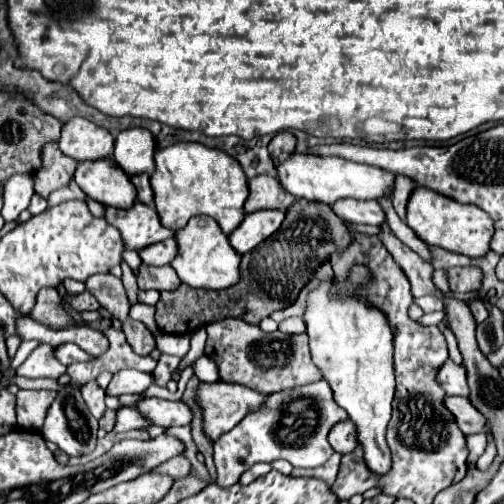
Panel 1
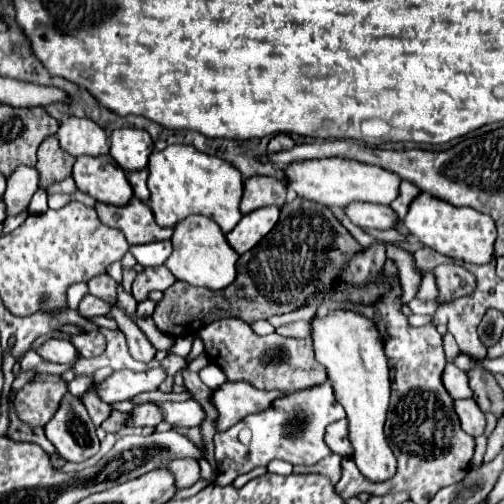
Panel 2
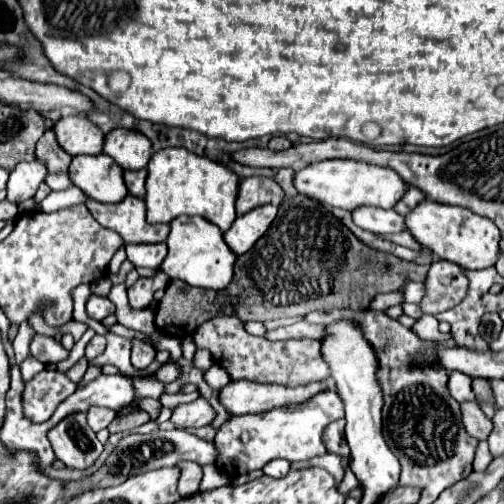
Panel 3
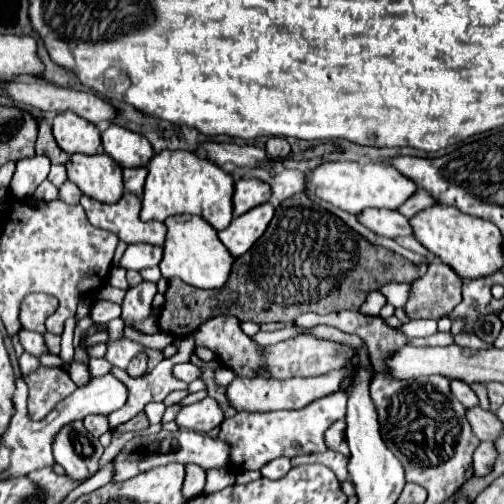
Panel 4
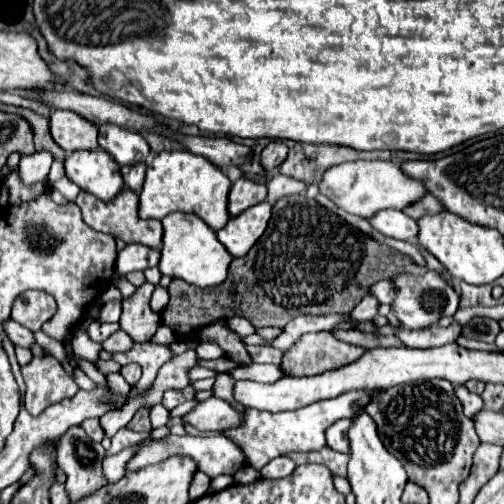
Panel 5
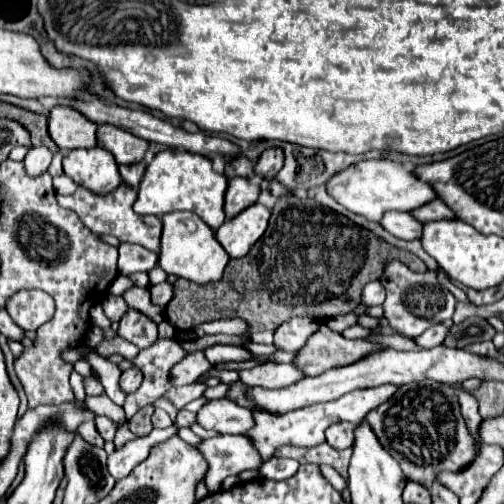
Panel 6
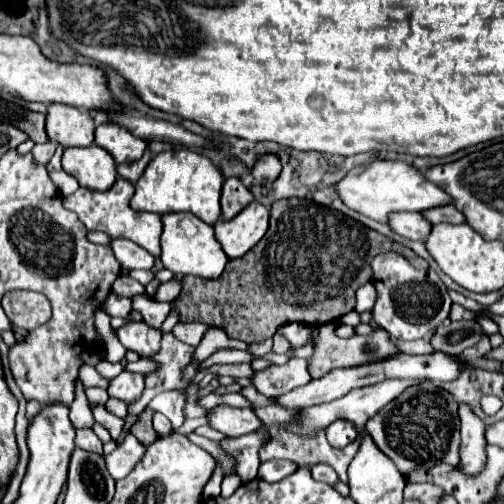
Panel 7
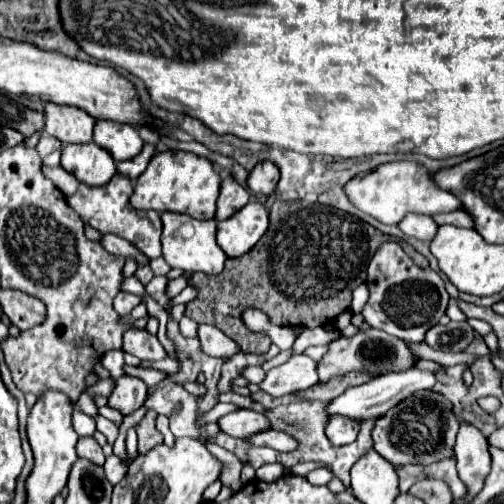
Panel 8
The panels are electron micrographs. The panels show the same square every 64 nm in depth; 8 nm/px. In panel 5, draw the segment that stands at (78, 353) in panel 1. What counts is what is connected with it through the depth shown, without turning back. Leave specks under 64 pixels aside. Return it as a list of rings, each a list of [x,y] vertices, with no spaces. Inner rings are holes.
[[[10,320],[8,324],[4,324],[4,330],[6,330],[6,334],[10,336],[10,340],[12,340],[16,346],[32,348],[32,346],[36,344],[34,332],[28,330],[28,328],[24,328],[24,326],[20,326],[20,324],[14,322],[14,320]]]

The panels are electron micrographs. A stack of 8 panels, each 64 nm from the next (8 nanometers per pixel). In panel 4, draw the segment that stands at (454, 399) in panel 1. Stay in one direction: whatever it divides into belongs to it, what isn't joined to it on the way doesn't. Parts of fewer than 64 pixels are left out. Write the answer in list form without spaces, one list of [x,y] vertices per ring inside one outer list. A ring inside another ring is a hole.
[[[480,406],[468,408],[466,420],[478,440],[496,440],[496,436],[500,434],[500,420],[496,420],[492,412],[482,410]]]

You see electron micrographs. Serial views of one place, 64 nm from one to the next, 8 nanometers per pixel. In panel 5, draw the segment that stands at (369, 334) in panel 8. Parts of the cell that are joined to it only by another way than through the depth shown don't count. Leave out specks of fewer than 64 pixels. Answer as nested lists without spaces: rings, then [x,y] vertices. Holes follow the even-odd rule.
[[[330,332],[300,336],[292,348],[282,352],[280,368],[286,376],[316,376],[352,364],[364,354],[364,348],[344,344]]]

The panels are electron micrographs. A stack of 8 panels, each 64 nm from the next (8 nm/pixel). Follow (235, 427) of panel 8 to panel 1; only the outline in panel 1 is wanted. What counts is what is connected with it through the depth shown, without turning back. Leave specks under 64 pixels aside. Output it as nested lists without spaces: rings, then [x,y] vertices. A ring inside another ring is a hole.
[[[142,398],[132,408],[136,408],[148,422],[158,426],[184,426],[190,424],[192,412],[182,402],[170,402],[160,398]]]

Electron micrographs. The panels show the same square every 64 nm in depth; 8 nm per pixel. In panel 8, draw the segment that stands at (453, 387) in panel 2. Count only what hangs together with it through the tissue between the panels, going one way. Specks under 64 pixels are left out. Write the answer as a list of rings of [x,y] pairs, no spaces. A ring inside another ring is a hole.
[[[462,422],[454,452],[460,478],[464,480],[464,484],[468,484],[470,492],[476,492],[476,488],[480,488],[490,468],[488,440],[474,424]]]

